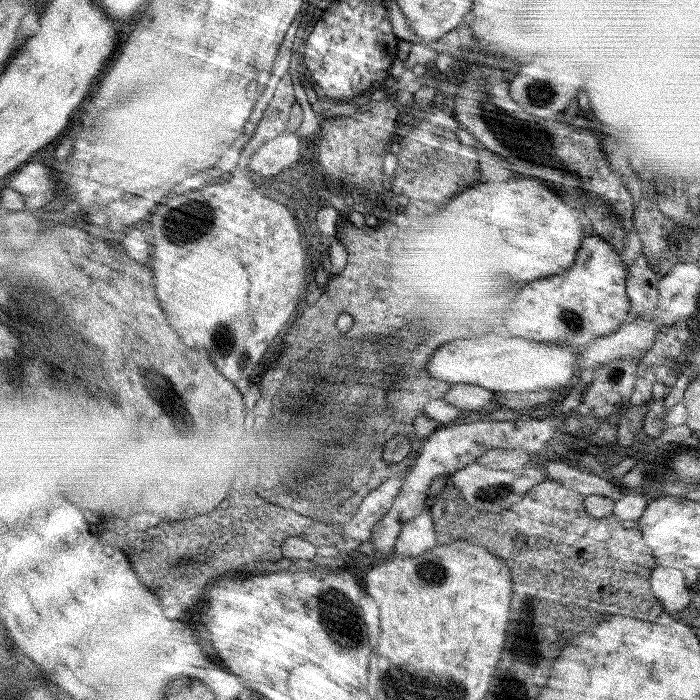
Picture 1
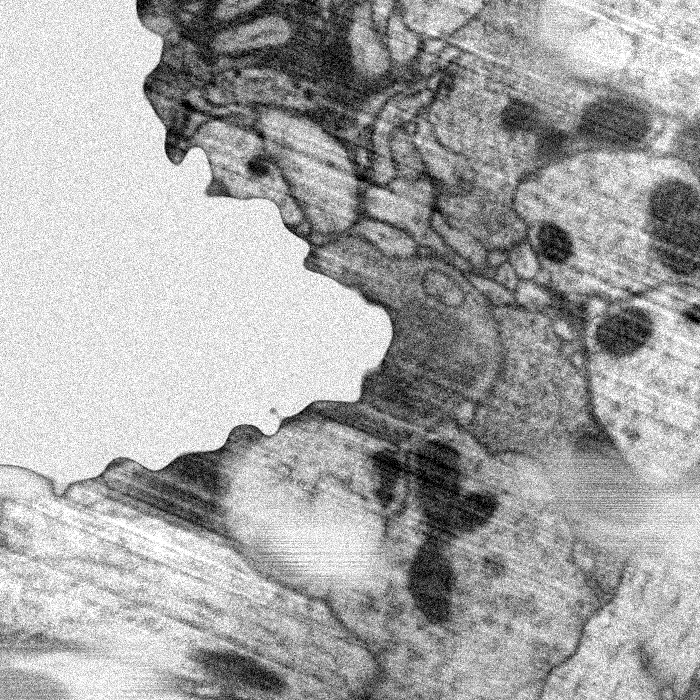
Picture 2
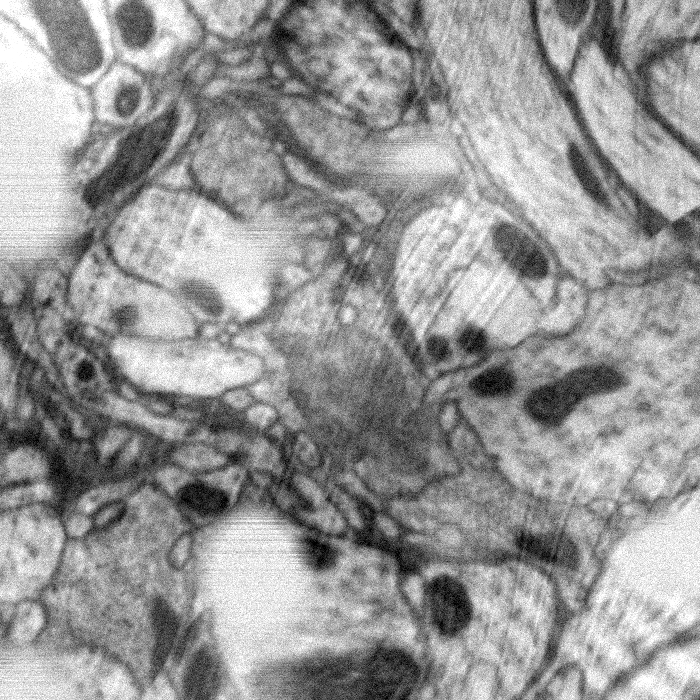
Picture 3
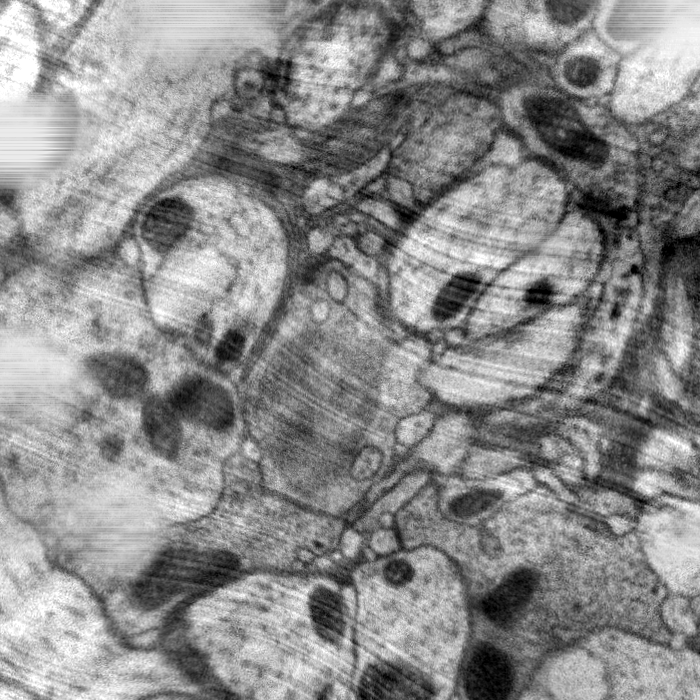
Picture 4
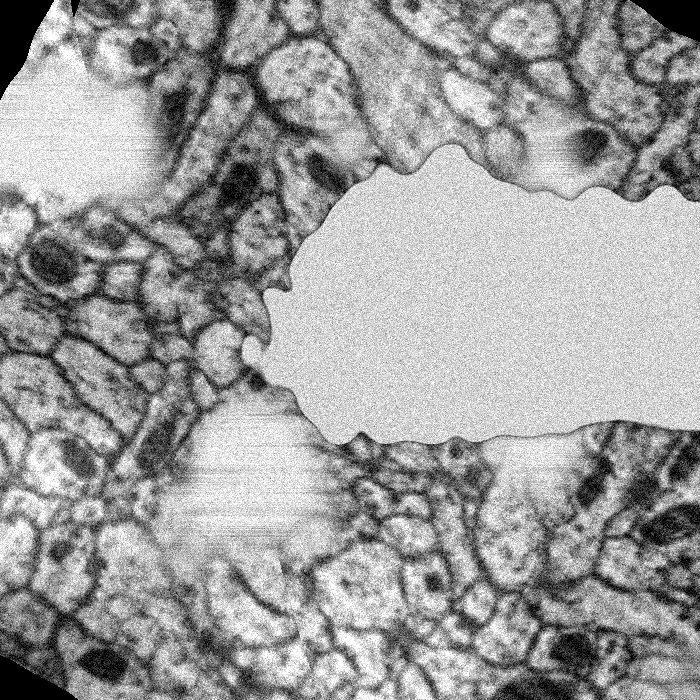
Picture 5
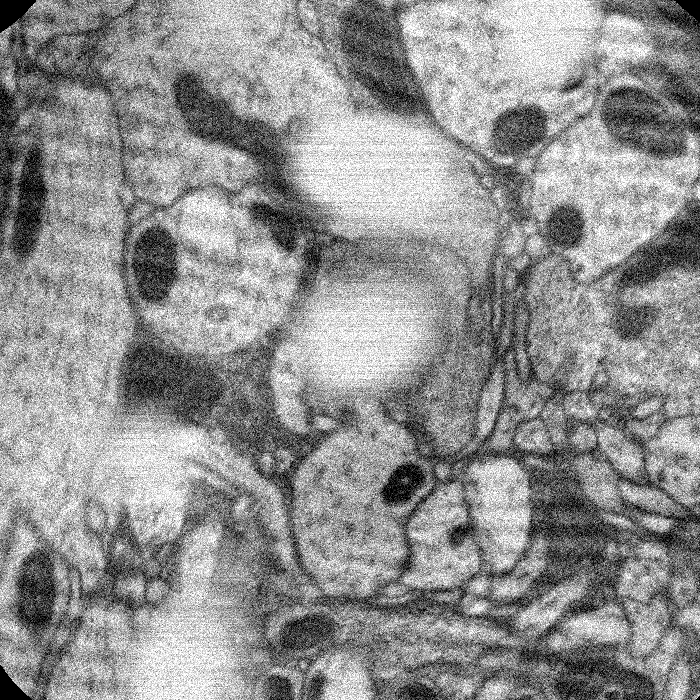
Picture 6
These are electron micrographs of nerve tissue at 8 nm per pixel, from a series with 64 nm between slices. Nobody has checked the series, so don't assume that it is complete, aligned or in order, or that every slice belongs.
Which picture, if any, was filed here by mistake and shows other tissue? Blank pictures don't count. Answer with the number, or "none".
5

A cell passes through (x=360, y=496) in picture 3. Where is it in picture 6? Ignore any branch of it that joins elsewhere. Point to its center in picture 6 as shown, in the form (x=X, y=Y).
(x=518, y=403)

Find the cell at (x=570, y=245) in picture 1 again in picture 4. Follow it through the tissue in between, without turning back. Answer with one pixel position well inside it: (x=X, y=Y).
(x=457, y=247)

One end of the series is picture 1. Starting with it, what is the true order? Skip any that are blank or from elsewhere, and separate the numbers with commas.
1, 3, 4, 2, 6

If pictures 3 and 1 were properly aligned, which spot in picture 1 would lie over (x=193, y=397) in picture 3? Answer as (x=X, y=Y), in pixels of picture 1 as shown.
(x=514, y=396)

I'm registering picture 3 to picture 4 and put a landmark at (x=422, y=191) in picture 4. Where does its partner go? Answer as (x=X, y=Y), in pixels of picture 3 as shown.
(x=252, y=203)

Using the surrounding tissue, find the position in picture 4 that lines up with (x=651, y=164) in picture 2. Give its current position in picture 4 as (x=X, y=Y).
(x=439, y=688)

